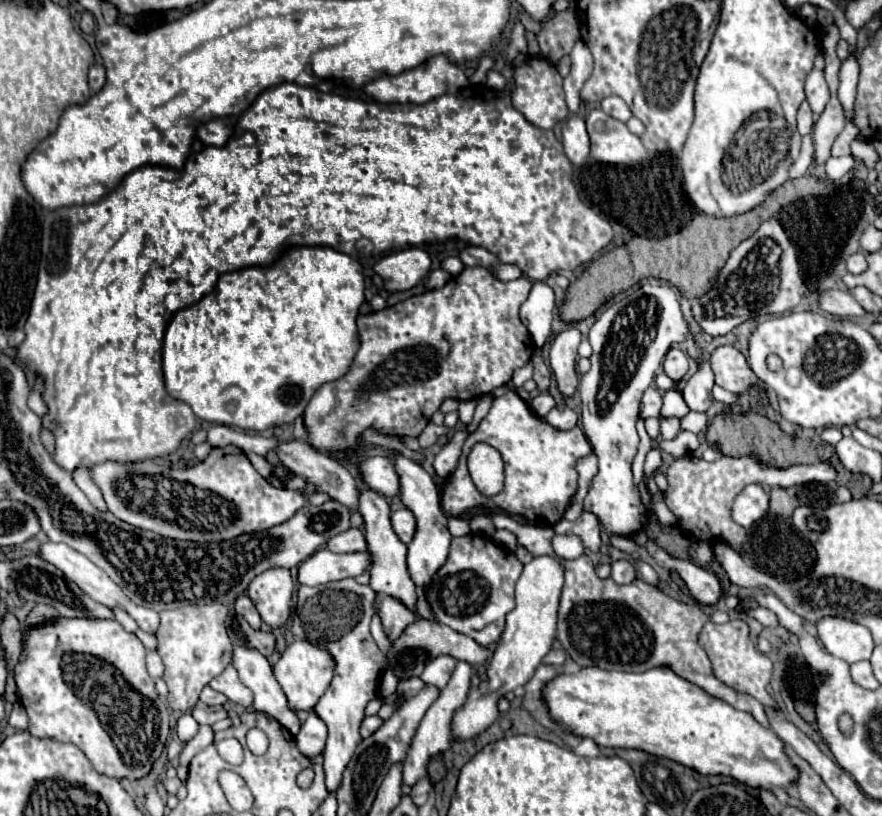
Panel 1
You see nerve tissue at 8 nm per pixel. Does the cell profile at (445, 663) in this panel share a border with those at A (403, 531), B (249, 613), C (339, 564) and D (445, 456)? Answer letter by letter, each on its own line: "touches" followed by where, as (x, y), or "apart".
A: apart
B: apart
C: apart
D: apart

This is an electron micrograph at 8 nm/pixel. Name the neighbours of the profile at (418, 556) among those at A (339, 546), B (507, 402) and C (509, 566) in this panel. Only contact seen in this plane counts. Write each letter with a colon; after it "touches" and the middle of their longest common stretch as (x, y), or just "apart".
A: apart
B: touches (440, 503)
C: touches (436, 570)

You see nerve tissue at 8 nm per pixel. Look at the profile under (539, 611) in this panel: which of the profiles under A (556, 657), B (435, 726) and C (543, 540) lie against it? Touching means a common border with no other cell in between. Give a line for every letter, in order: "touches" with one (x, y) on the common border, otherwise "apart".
A: touches (547, 653)
B: touches (455, 713)
C: touches (544, 554)

